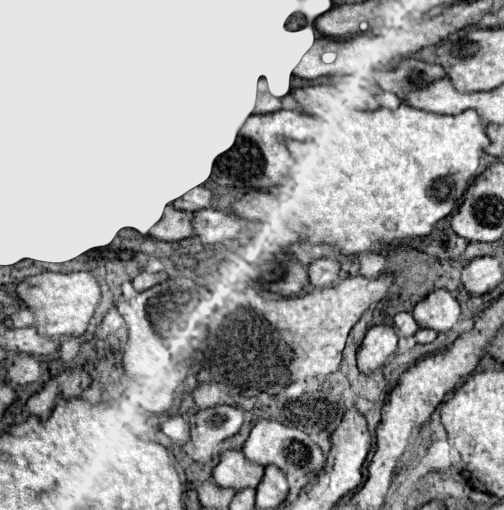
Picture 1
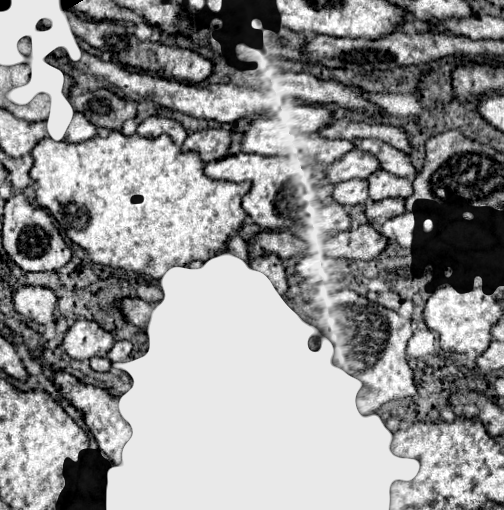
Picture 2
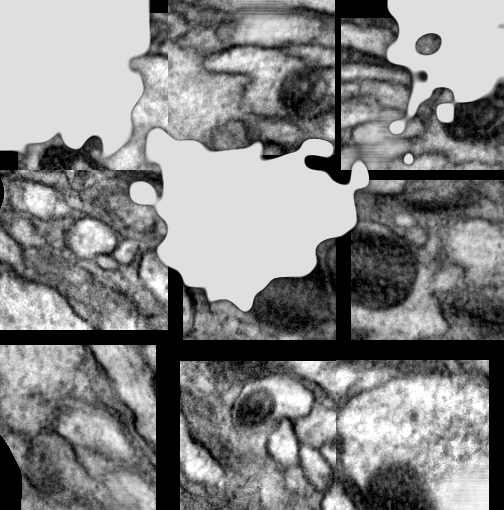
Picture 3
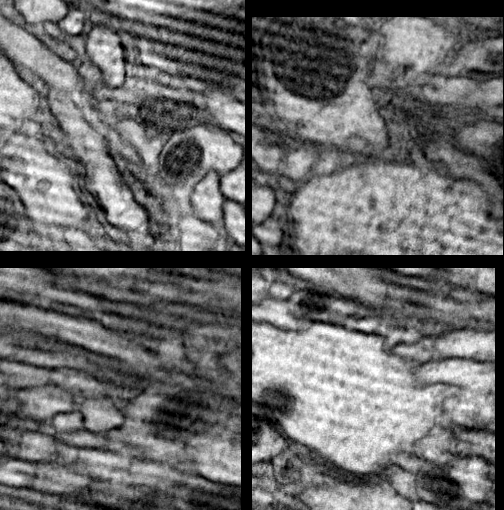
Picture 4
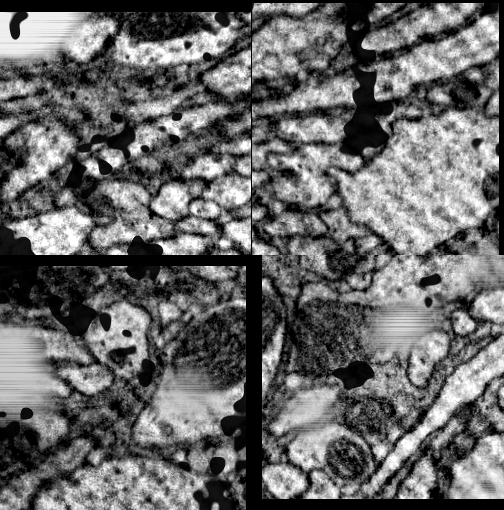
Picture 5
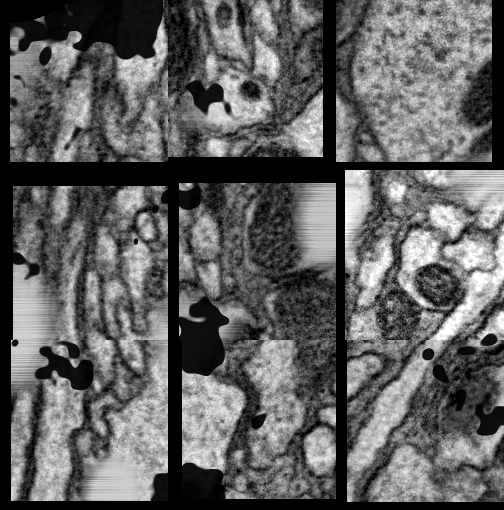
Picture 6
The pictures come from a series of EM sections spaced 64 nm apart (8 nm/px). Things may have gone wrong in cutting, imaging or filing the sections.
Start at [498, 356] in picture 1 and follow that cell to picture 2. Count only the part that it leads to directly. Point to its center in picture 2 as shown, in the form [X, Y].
[0, 351]

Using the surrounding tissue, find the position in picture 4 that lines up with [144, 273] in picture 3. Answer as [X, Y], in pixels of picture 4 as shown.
[93, 44]

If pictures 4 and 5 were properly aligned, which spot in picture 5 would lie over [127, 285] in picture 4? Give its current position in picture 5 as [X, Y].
[147, 71]

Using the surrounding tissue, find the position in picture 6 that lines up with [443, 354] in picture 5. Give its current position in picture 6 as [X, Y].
[354, 392]

